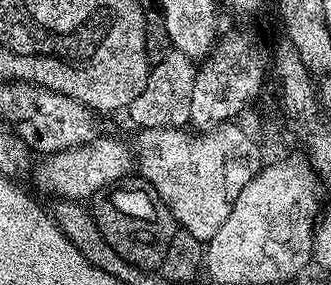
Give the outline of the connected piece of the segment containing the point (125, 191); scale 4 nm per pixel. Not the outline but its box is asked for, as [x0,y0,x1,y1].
[88,177,176,269]

